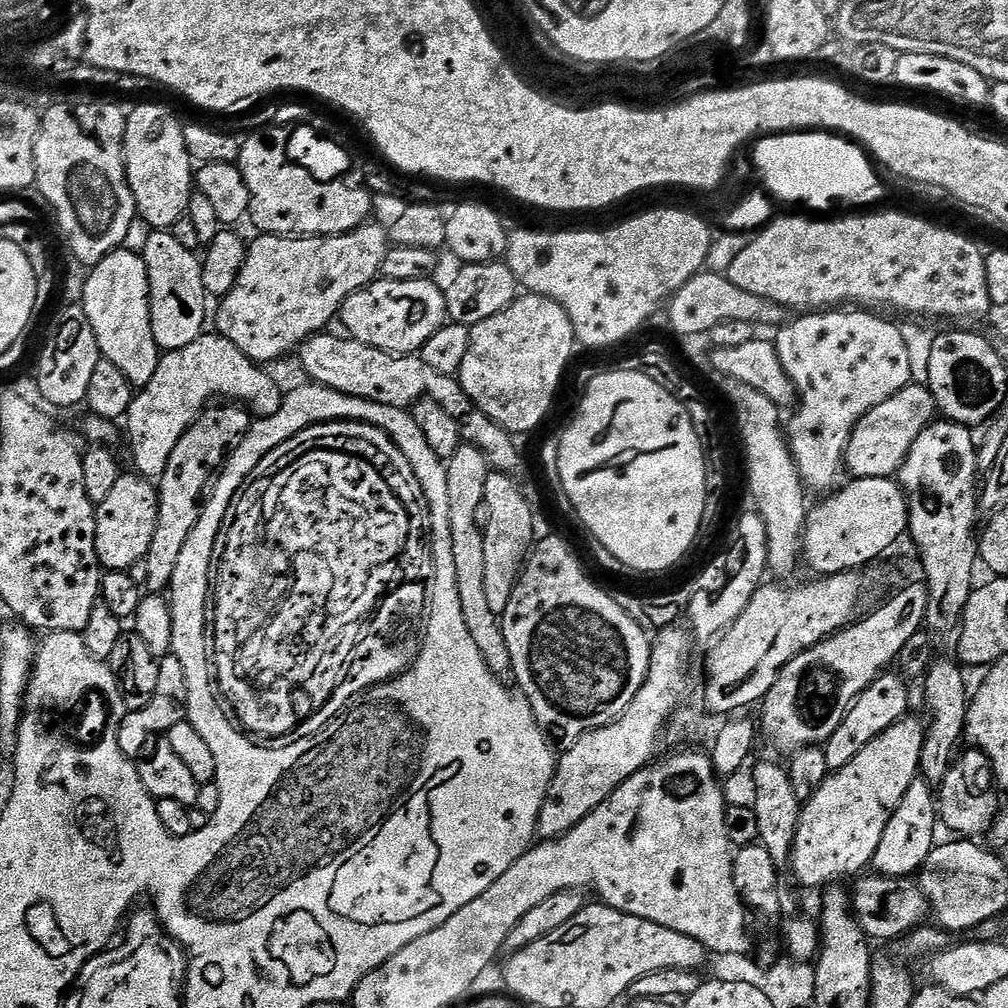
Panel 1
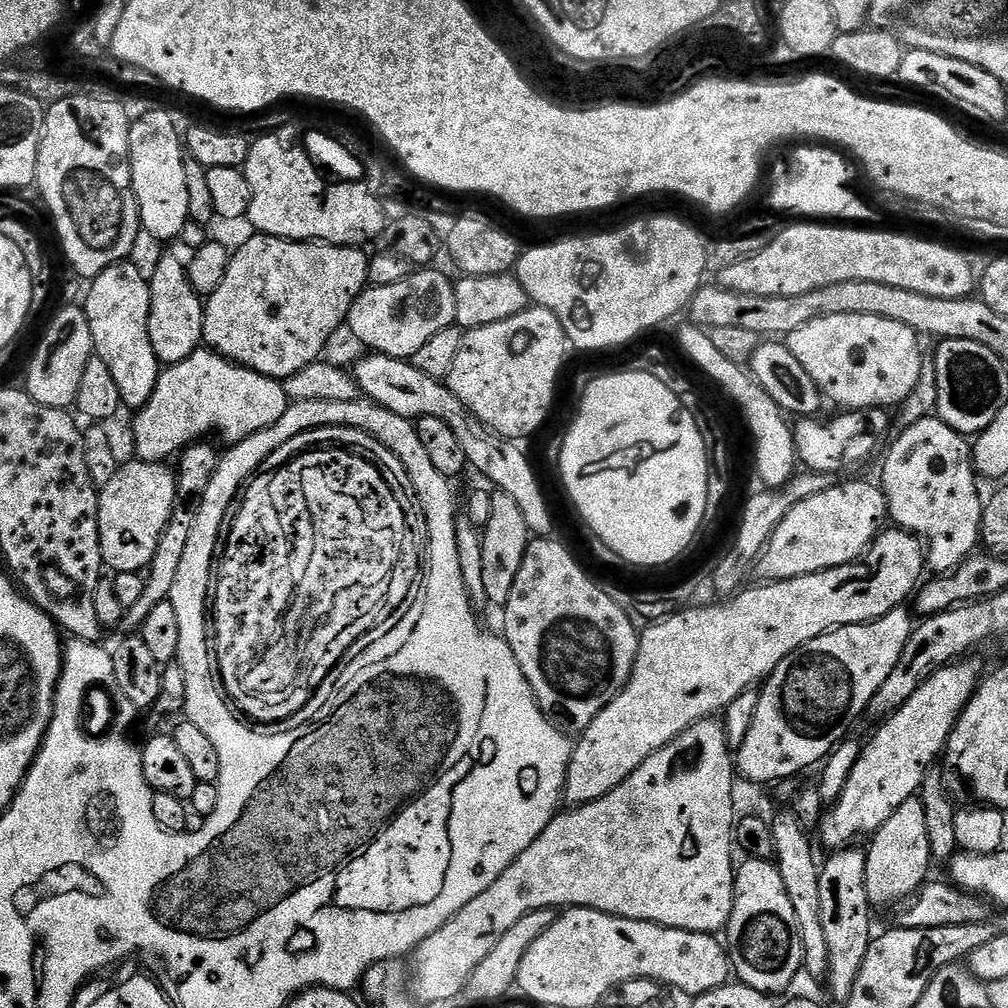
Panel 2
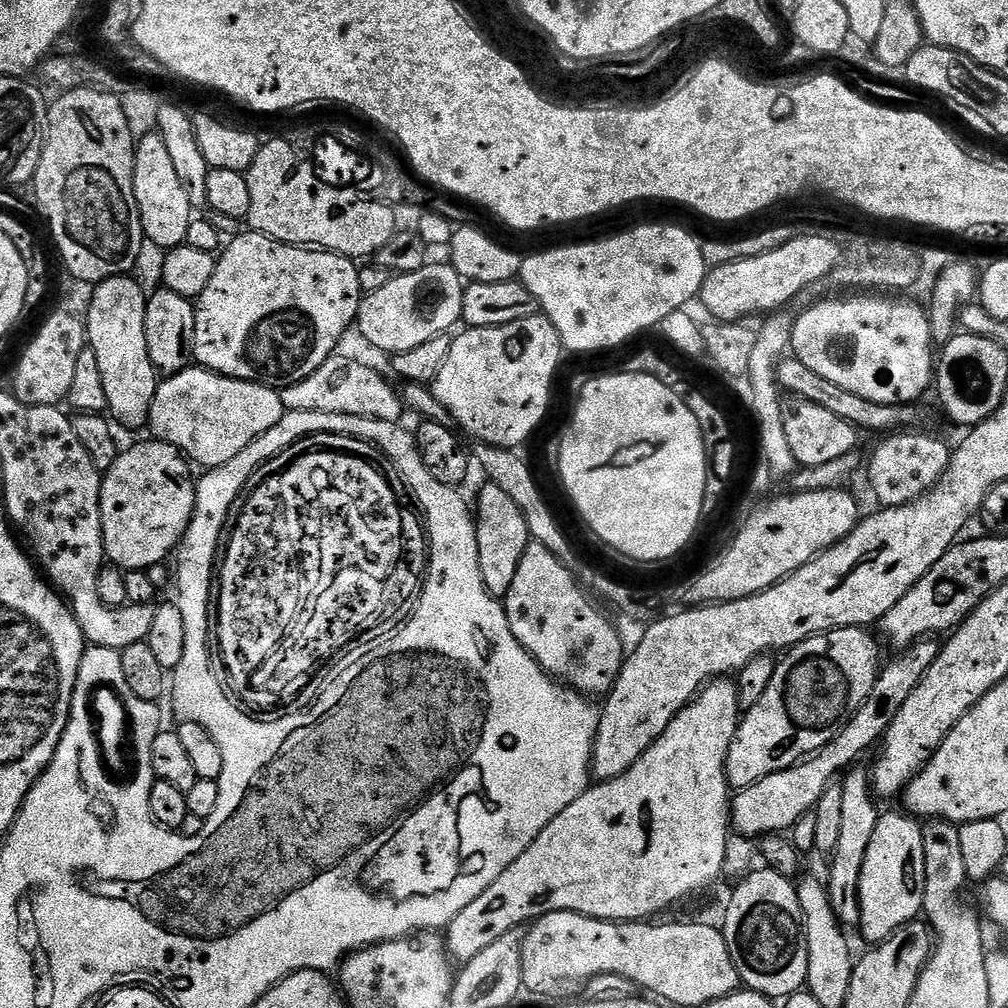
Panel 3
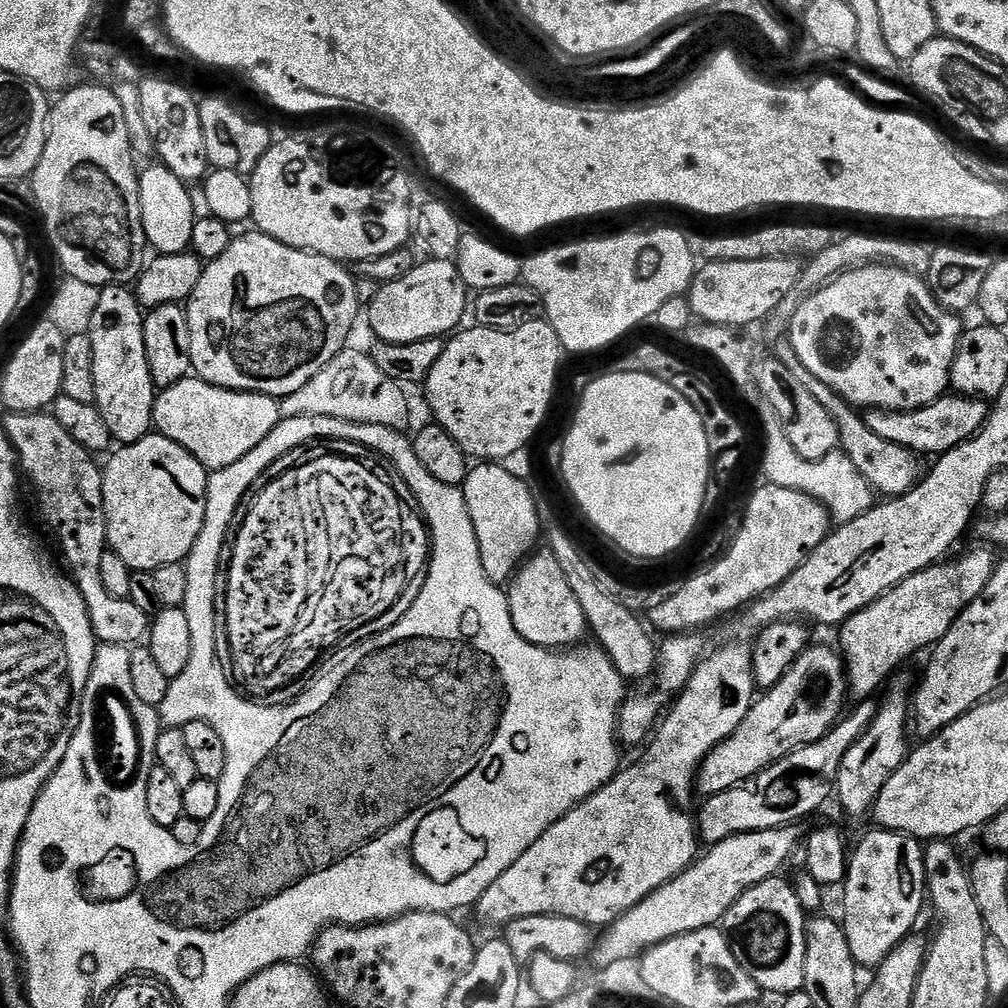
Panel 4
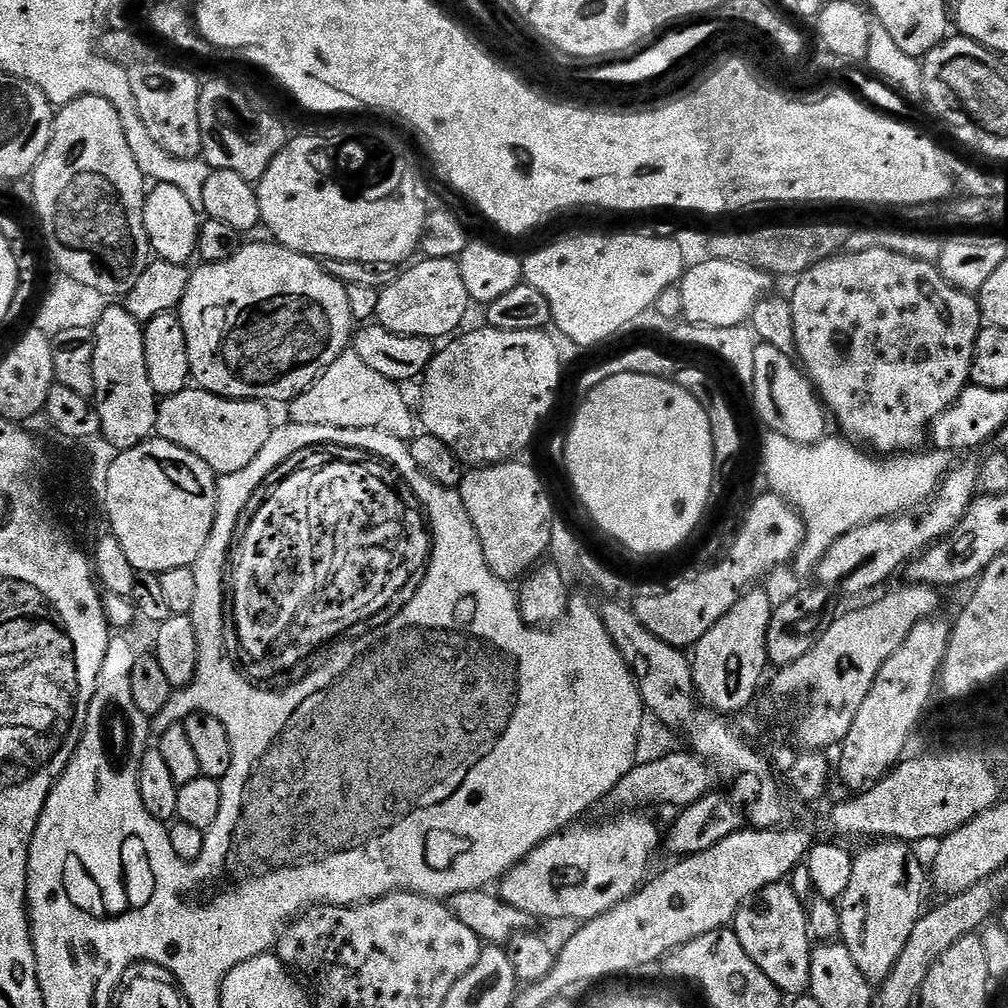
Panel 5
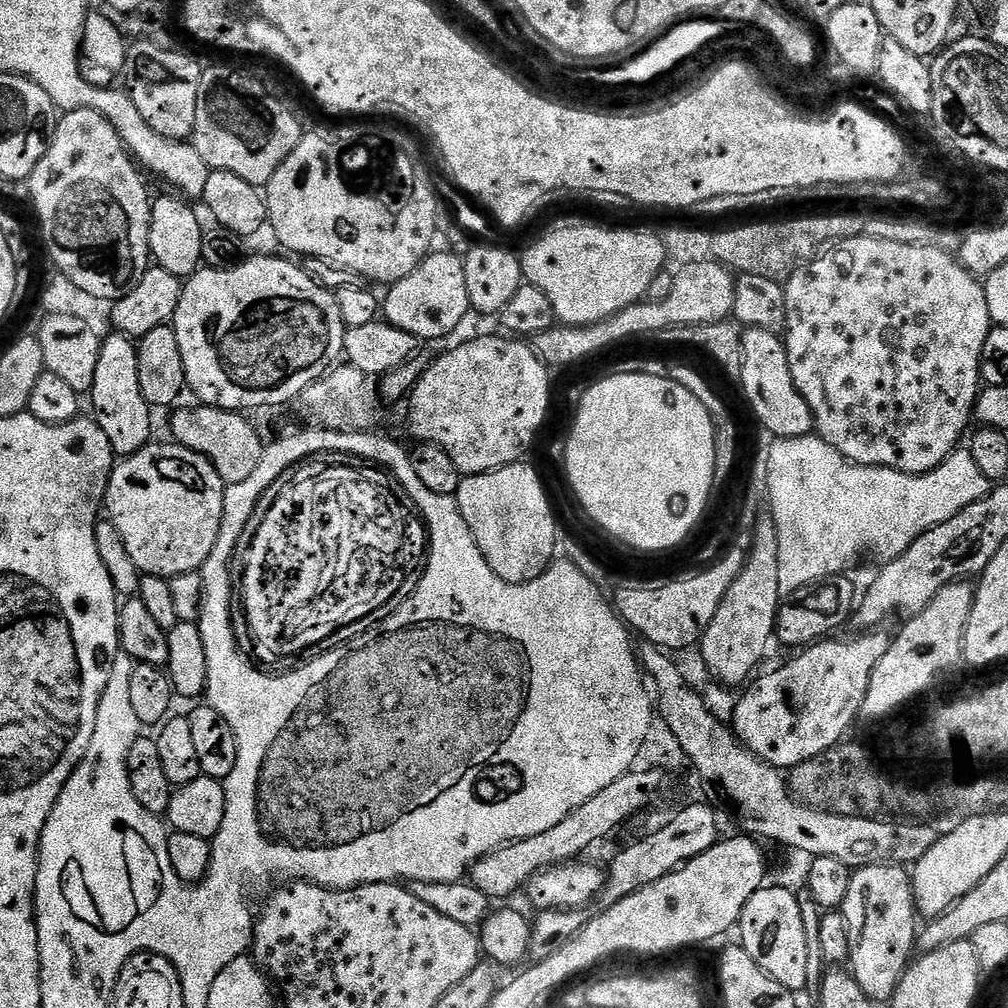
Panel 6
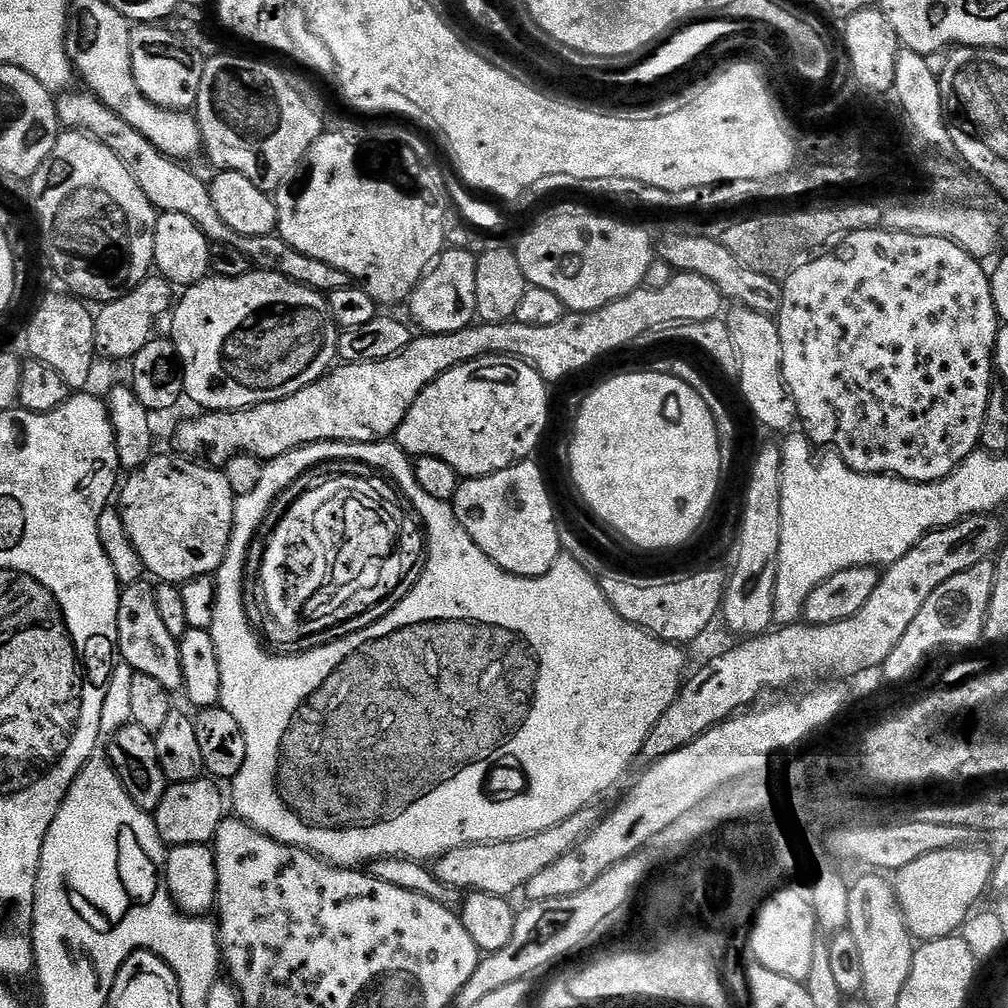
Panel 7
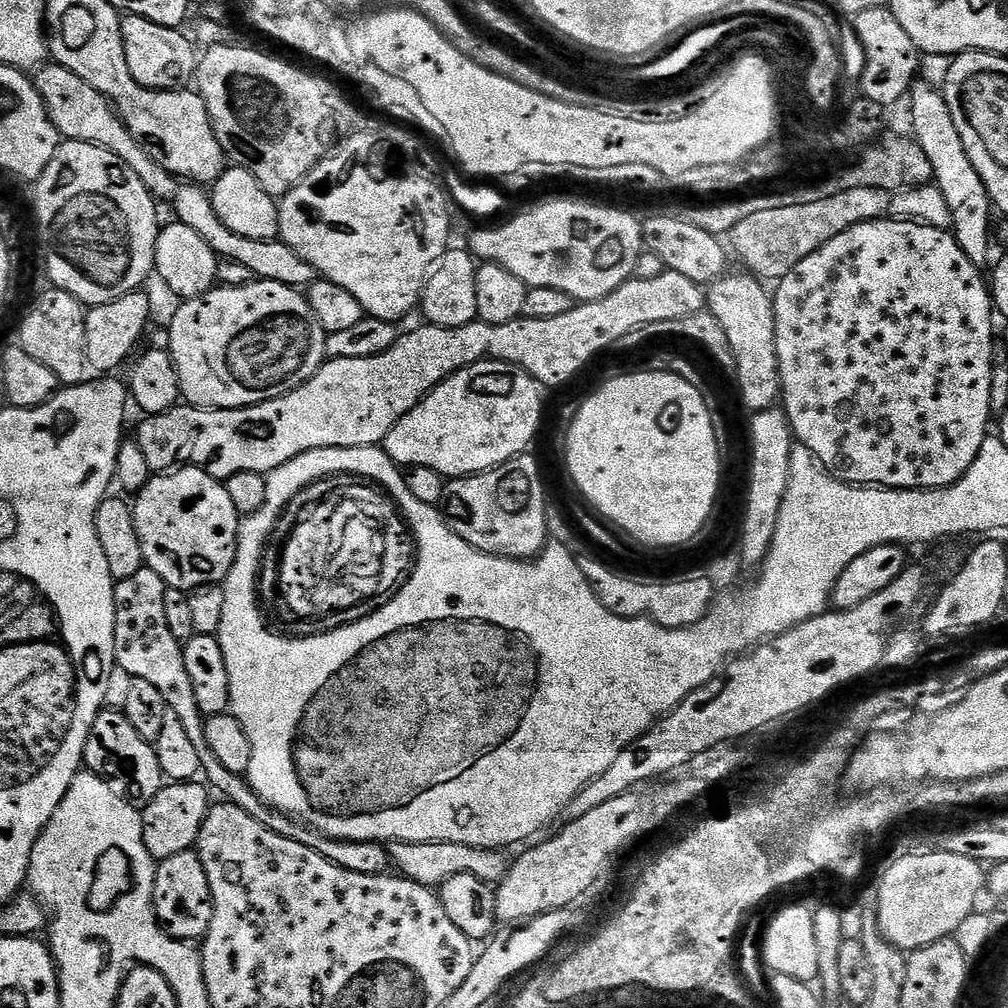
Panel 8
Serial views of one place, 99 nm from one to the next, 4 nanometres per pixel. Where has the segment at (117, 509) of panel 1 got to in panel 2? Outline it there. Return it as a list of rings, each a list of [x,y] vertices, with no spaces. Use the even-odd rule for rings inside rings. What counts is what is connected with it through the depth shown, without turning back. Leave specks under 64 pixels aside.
[[[139,458],[121,463],[120,468],[106,482],[106,486],[99,489],[100,509],[98,510],[98,530],[100,531],[100,553],[105,565],[113,573],[138,572],[143,573],[149,567],[158,549],[159,539],[162,538],[166,526],[172,517],[172,511],[176,505],[176,472],[168,469],[167,463],[146,462]]]

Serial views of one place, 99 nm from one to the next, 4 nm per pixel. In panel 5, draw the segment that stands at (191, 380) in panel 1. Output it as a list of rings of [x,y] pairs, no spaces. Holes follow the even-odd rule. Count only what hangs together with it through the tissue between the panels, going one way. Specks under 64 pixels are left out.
[[[189,386],[159,401],[155,435],[202,458],[217,477],[234,474],[245,469],[266,446],[274,427],[268,408],[259,400],[231,400],[199,386]]]

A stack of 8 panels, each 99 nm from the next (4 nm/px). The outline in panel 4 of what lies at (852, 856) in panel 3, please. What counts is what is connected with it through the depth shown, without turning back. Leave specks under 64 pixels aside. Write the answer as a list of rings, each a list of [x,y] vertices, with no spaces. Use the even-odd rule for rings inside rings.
[[[896,678],[887,685],[883,693],[884,701],[879,701],[876,709],[876,717],[870,722],[868,729],[860,735],[858,742],[846,750],[842,762],[838,766],[835,799],[840,799],[844,812],[848,816],[867,817],[872,811],[878,794],[882,794],[882,786],[890,782],[890,774],[902,766],[902,762],[908,757],[910,743],[908,744],[908,732],[910,736],[910,688],[901,678]]]

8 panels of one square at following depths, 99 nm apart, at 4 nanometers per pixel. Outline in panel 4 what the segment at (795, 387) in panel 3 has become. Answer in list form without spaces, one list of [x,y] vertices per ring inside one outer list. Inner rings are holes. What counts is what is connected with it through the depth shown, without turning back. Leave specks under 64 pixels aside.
[[[945,394],[930,406],[909,412],[884,412],[880,408],[869,408],[863,413],[863,418],[866,426],[870,426],[874,434],[886,438],[886,442],[894,442],[917,454],[943,454],[954,450],[954,446],[966,442],[979,428],[983,428],[988,421],[989,411],[989,405],[979,398]]]

